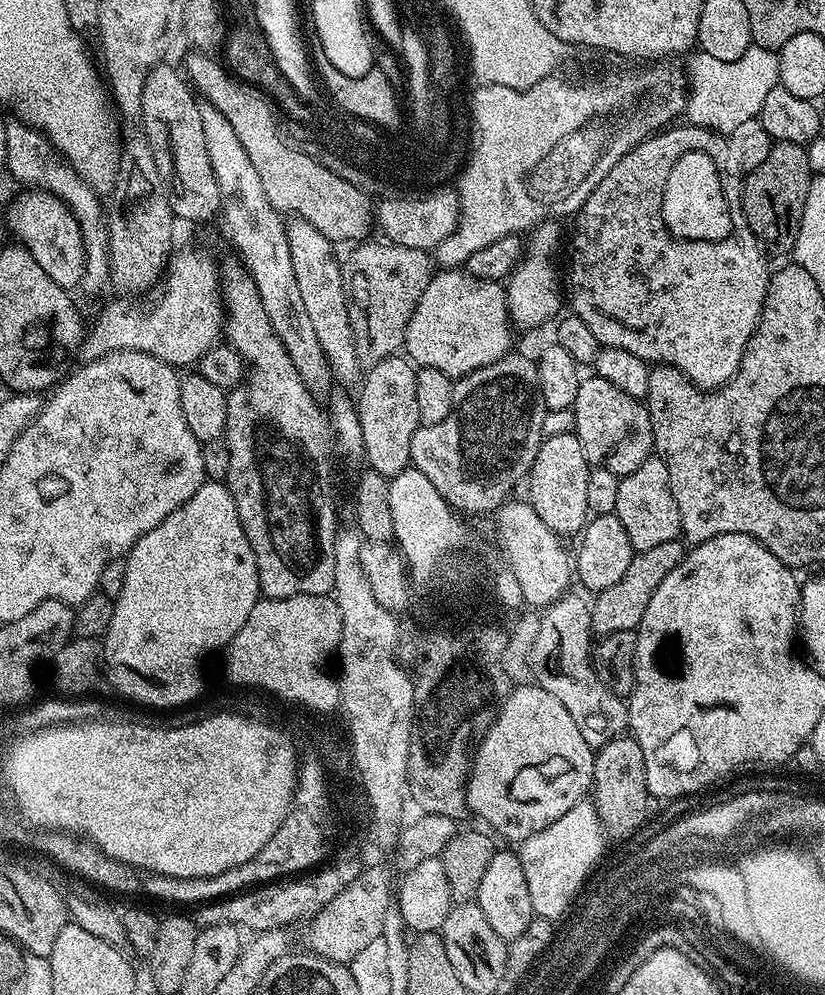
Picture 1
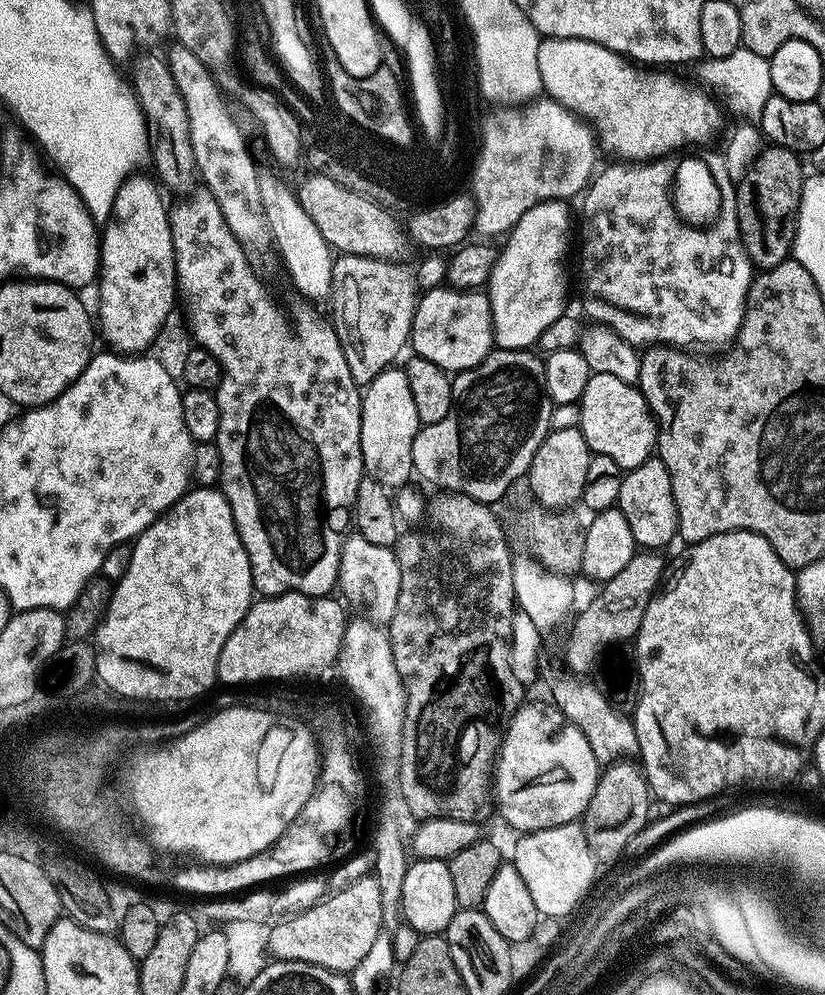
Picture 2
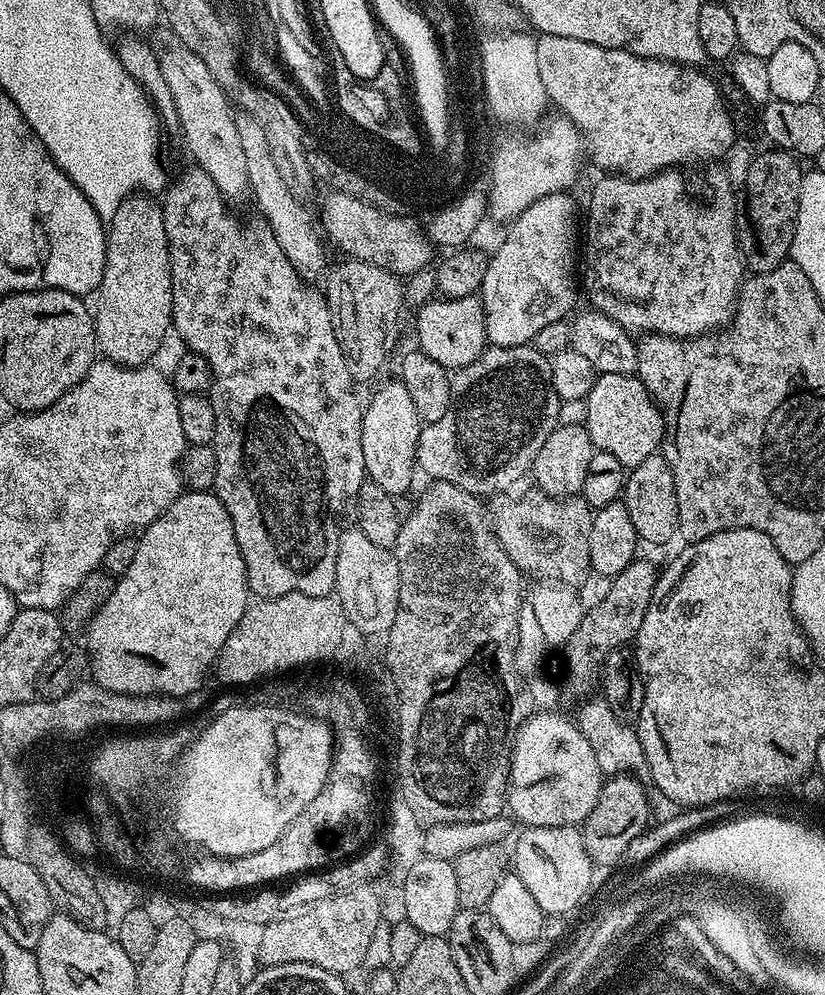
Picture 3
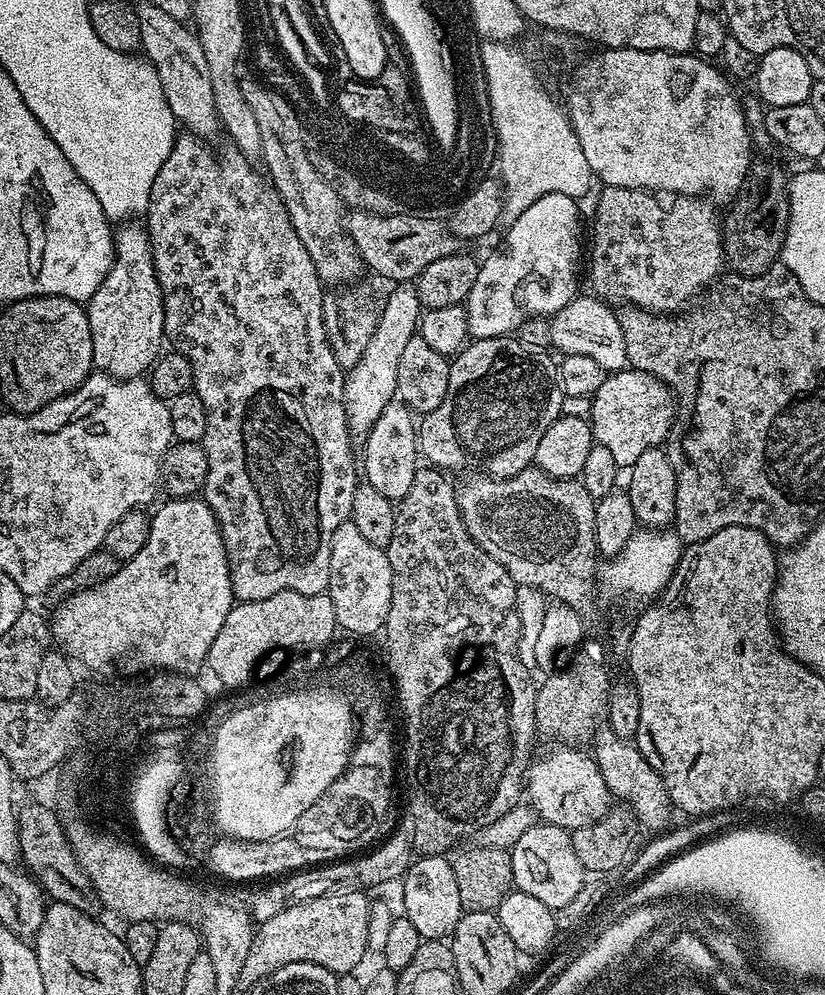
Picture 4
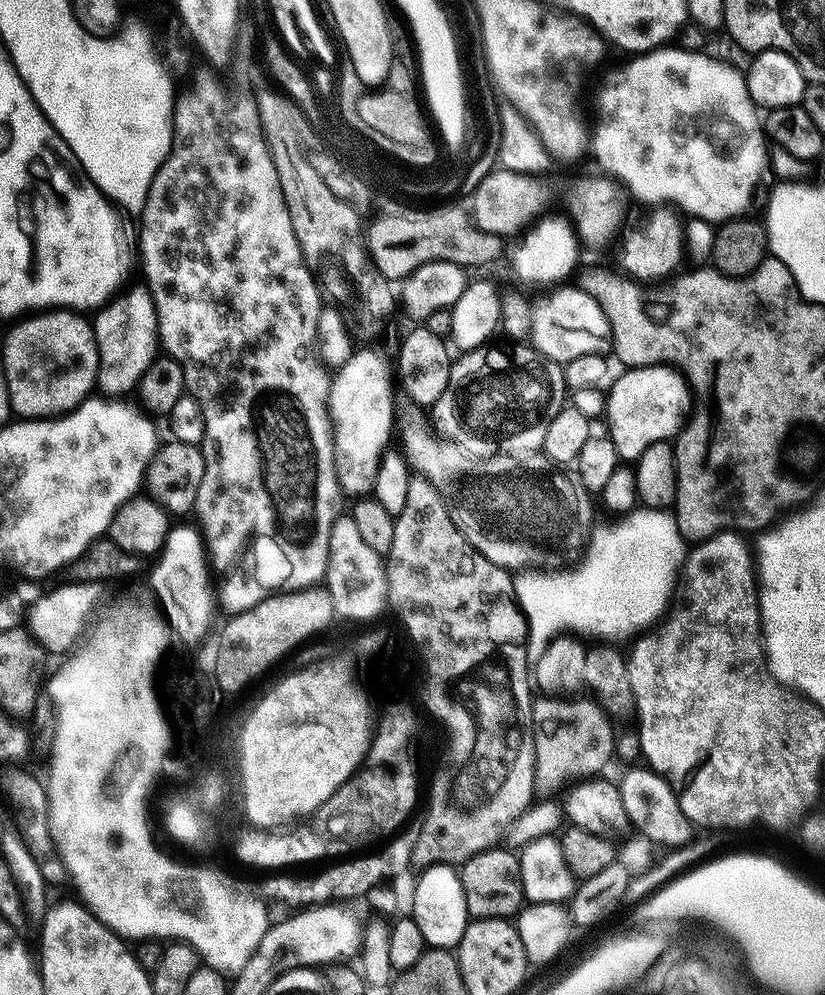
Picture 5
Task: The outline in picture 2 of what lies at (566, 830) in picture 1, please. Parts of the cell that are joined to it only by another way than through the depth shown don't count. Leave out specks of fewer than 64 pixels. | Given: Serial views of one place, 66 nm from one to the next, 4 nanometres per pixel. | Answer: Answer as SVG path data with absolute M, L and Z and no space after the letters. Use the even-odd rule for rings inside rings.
M579 823L526 832L519 839L510 862L518 874L522 874L522 882L526 882L526 890L530 890L537 912L567 912L572 904L589 895L598 880L598 861Z

